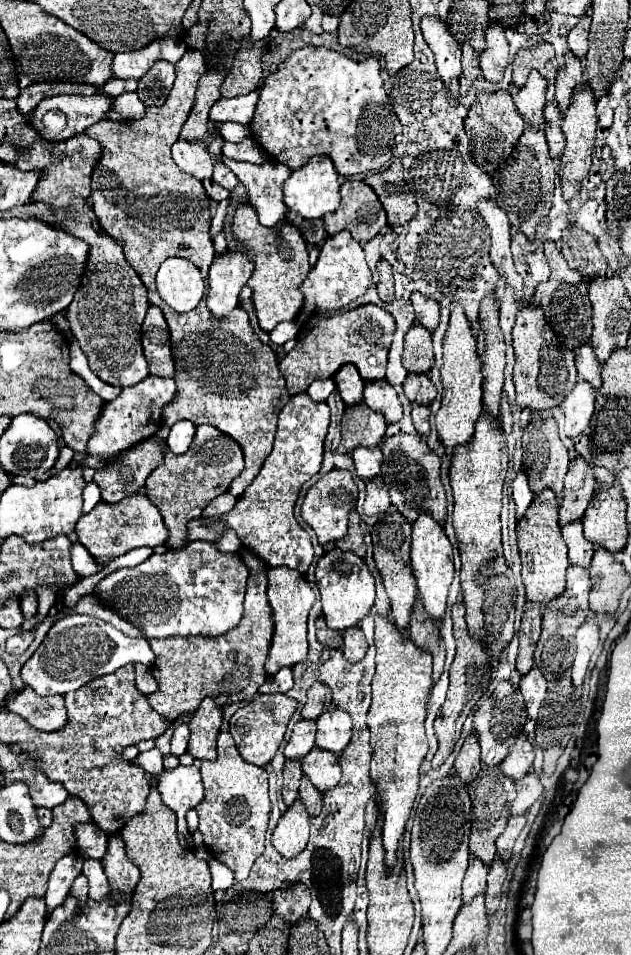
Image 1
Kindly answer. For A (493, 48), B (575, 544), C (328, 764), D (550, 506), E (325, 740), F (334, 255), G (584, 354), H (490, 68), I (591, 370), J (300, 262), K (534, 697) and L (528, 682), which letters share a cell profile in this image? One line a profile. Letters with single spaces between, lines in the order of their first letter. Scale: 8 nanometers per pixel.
A H
B
C
D
E
F
G I
J
K L

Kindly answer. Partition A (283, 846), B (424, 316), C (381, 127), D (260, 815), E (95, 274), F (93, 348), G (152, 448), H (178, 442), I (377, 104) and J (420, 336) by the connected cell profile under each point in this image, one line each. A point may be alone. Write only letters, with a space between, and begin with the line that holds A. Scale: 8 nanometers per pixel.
A
B
C I
D
E F
G
H
J

